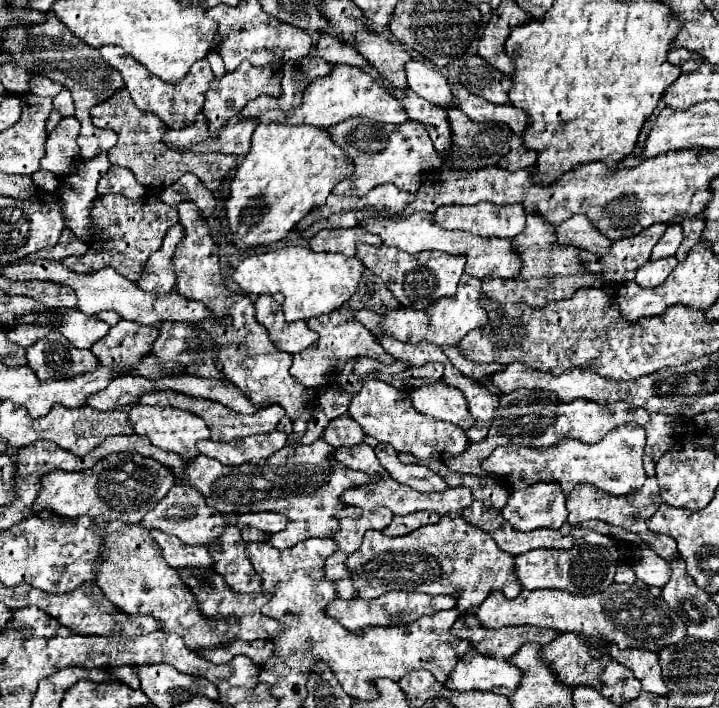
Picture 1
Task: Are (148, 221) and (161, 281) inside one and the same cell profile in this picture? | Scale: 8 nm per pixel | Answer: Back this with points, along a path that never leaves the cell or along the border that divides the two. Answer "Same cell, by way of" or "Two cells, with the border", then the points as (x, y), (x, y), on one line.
Two cells, with the border (136, 282), (141, 277), (142, 272), (144, 272), (147, 259), (161, 248), (167, 231), (179, 222)

